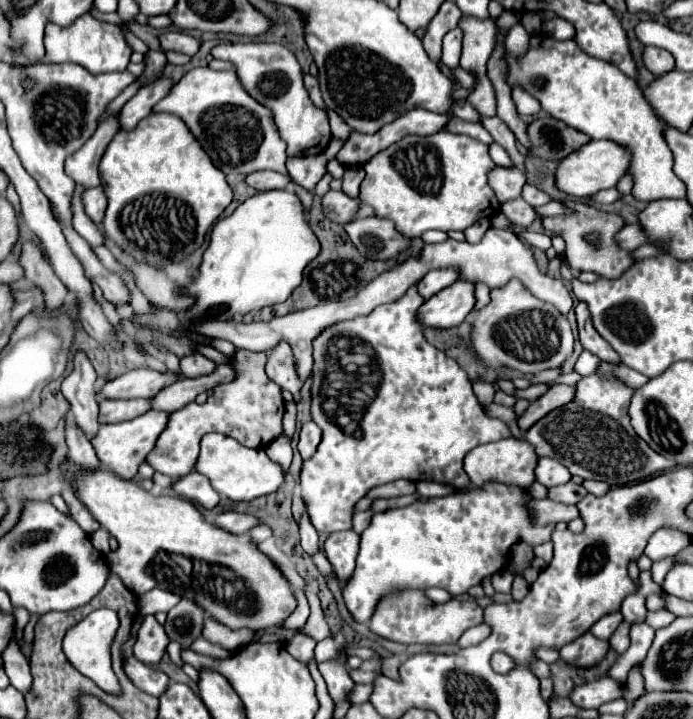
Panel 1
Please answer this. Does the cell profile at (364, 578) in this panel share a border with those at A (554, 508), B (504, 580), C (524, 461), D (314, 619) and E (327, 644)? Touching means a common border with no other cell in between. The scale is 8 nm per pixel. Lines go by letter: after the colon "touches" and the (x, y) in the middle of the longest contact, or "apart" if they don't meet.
A: touches (536, 517)
B: touches (498, 572)
C: touches (501, 483)
D: apart
E: apart

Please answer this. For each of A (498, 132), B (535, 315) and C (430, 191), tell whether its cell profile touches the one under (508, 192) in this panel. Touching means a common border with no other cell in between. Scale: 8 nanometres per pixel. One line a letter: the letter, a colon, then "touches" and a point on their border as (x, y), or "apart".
A: touches (519, 171)
B: apart
C: touches (491, 186)

